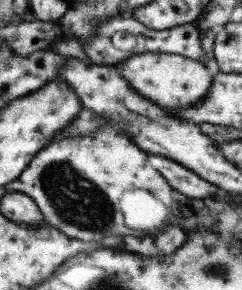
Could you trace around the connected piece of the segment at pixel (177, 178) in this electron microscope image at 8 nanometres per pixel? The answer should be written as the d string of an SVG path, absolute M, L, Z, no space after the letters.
M149 155L147 161L153 165L161 173L161 177L179 193L185 197L193 197L193 199L203 199L203 197L211 197L217 187L204 179L199 179L195 173L189 171L186 167L181 167L177 163L173 163L171 159L165 157L155 157Z

